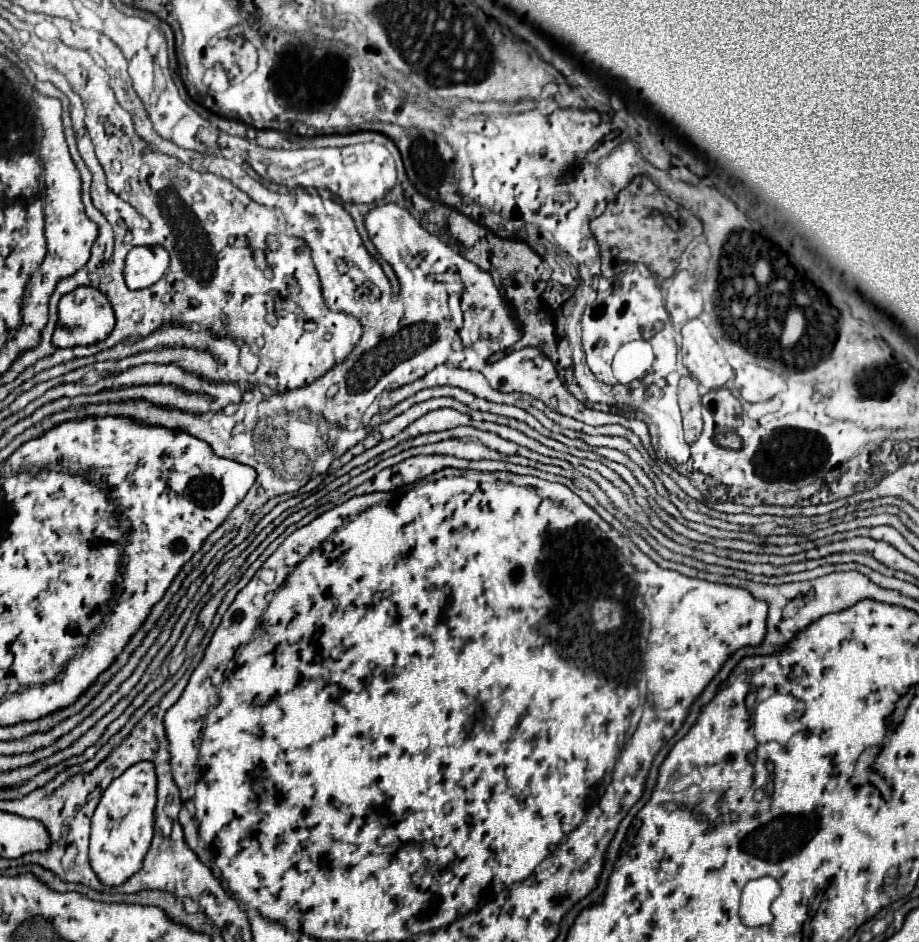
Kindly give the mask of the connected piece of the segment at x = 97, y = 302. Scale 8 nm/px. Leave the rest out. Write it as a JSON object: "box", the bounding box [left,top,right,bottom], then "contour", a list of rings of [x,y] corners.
{"box":[53,286,115,348],"contour":[[[83,286],[61,298],[59,322],[57,322],[57,328],[53,334],[53,344],[59,348],[89,346],[89,344],[95,344],[95,342],[101,342],[103,338],[107,338],[107,334],[111,334],[113,326],[115,326],[115,314],[111,310],[107,296],[95,288]]]}

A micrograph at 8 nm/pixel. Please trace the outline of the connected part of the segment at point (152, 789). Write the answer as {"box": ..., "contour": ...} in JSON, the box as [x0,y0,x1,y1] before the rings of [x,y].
{"box":[89,762,156,886],"contour":[[[151,762],[133,764],[101,796],[91,818],[89,860],[103,884],[119,886],[141,868],[154,835],[156,801],[155,768]]]}

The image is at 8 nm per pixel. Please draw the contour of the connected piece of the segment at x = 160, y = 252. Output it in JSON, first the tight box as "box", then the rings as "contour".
{"box":[125,246,169,290],"contour":[[[135,246],[125,260],[125,282],[129,290],[149,288],[169,268],[169,254],[161,246]]]}

